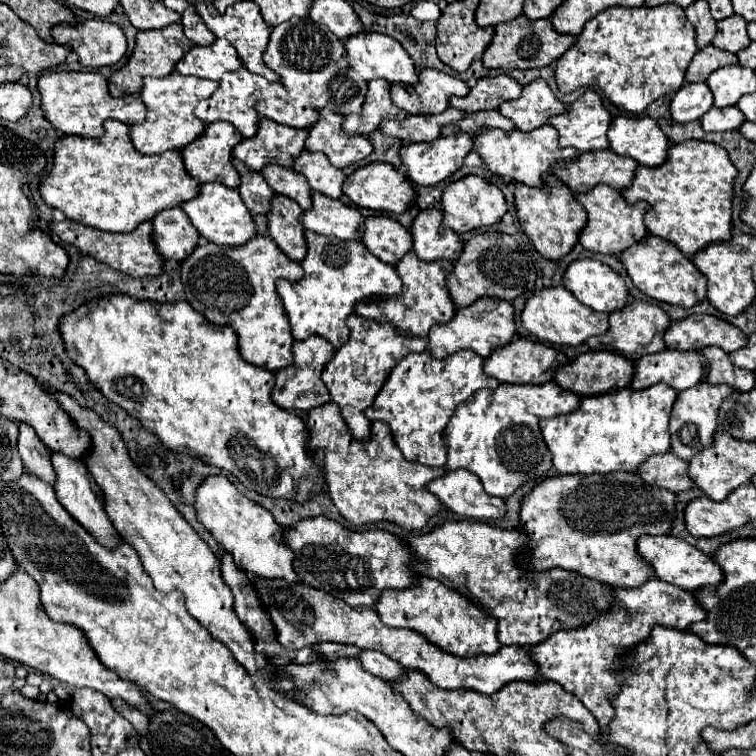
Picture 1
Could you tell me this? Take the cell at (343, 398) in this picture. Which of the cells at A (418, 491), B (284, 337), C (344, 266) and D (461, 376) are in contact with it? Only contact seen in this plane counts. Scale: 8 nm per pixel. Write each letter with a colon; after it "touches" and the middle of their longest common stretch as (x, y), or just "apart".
A: touches (348, 425)
B: apart
C: touches (347, 331)
D: touches (393, 368)

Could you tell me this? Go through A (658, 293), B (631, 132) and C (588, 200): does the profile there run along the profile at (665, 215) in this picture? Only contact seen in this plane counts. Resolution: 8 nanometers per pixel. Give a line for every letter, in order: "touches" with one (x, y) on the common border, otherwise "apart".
A: touches (672, 244)
B: touches (657, 166)
C: touches (637, 202)

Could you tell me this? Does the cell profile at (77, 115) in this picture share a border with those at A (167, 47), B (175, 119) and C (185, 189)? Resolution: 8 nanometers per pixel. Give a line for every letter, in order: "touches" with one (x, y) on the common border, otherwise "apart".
A: touches (118, 97)
B: touches (145, 112)
C: touches (103, 127)

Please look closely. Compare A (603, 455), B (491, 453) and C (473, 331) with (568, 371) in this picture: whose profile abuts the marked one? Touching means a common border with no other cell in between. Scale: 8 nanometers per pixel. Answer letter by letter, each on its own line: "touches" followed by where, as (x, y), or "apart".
A: touches (606, 392)
B: touches (566, 388)
C: apart

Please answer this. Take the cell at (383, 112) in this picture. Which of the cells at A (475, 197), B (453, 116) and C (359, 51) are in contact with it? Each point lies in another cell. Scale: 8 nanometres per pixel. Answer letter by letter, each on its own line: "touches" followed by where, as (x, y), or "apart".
A: apart
B: touches (392, 119)
C: touches (381, 79)

